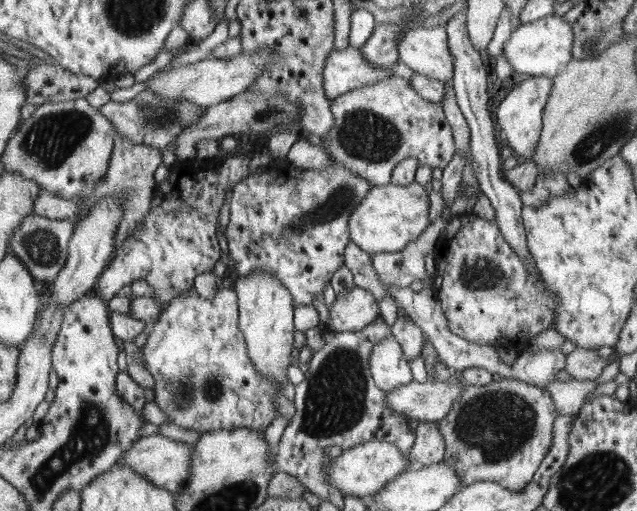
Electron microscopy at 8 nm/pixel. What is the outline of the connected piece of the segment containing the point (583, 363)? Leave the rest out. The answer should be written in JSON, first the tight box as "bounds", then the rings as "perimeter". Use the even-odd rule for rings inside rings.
{"bounds":[565,348,611,380],"perimeter":[[[575,348],[567,354],[565,370],[573,380],[595,380],[603,373],[603,368],[609,364],[611,358],[603,359],[597,351],[591,349]]]}

